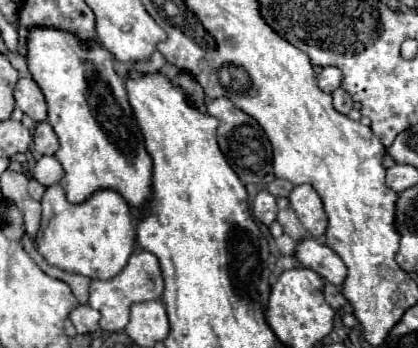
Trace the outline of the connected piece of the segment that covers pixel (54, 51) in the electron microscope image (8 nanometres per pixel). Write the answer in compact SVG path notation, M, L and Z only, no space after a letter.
M31 27L27 35L25 61L33 81L45 95L47 121L51 123L61 143L55 157L65 169L59 185L65 189L67 199L71 203L81 203L97 189L115 189L131 207L143 207L151 195L151 157L145 151L143 135L127 101L125 81L113 69L113 55L97 39L81 41L77 35L65 29Z

